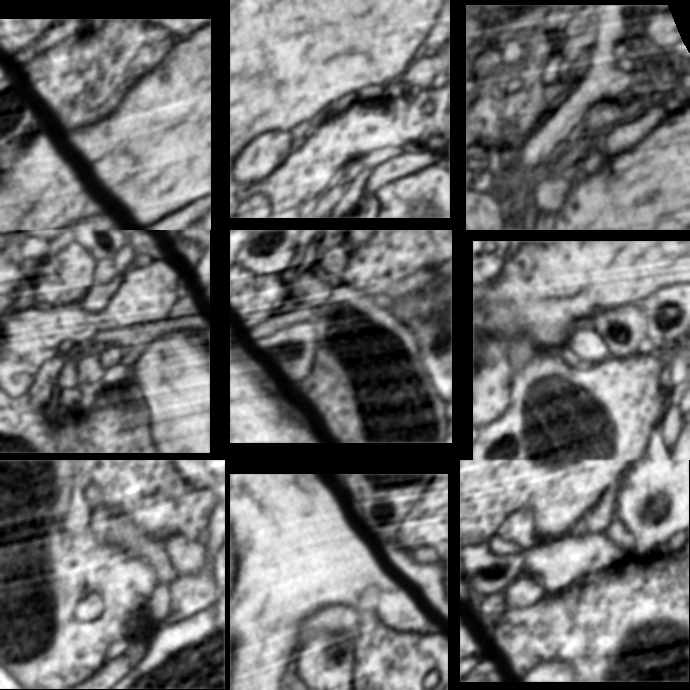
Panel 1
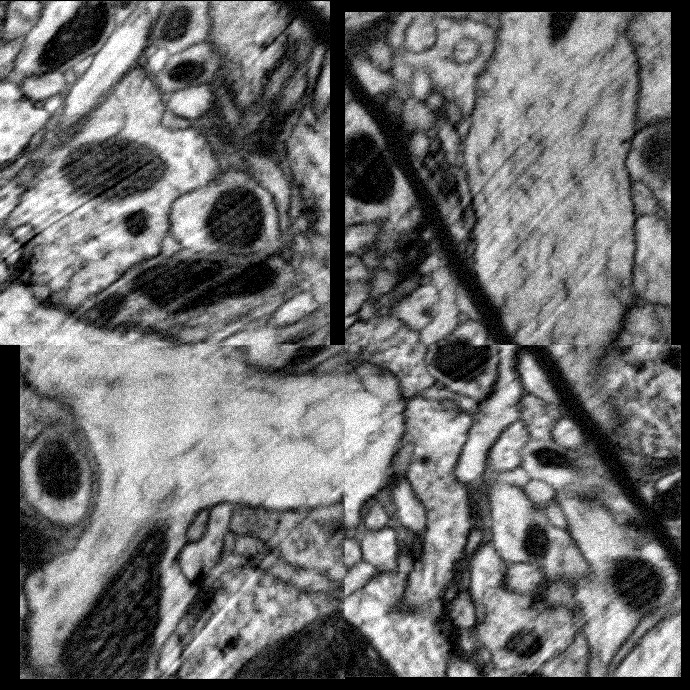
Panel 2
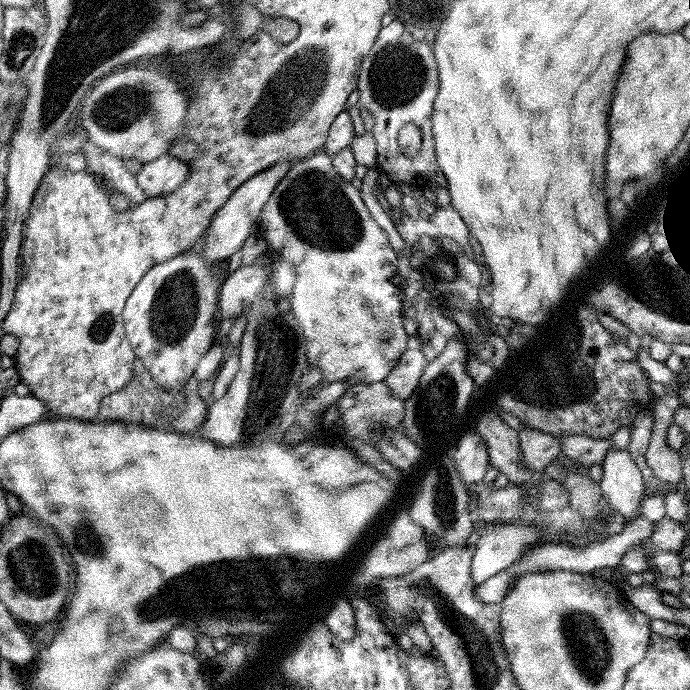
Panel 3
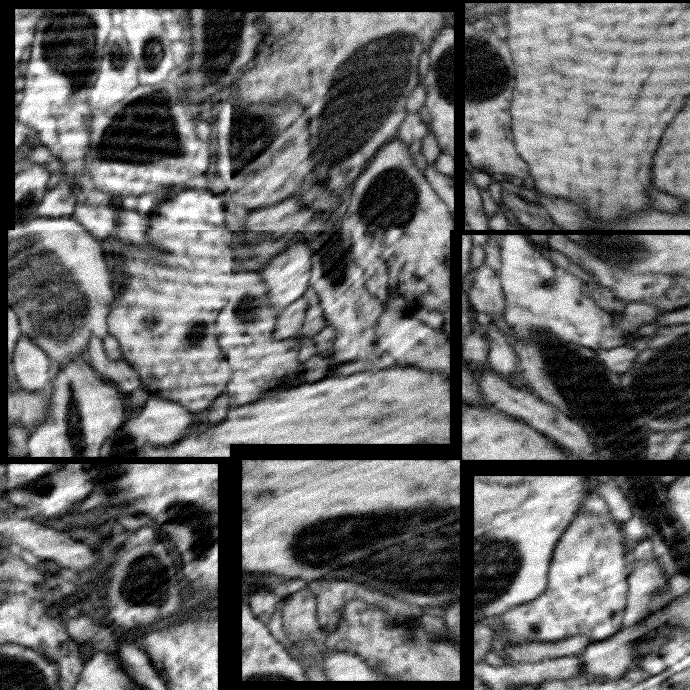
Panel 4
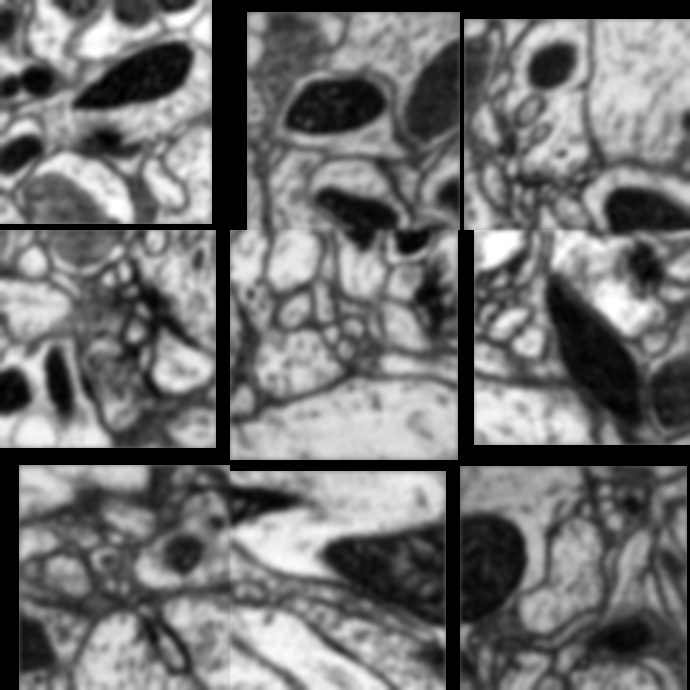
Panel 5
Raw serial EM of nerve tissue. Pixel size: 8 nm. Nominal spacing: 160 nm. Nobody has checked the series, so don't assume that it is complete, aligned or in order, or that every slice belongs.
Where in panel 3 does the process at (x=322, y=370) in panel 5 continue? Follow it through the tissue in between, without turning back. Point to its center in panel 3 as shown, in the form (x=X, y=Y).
(x=171, y=315)

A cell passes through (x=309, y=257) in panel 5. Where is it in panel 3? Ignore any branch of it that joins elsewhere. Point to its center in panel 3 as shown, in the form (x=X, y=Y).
(x=238, y=218)

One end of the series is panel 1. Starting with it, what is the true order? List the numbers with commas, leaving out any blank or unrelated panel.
1, 2, 3, 4, 5

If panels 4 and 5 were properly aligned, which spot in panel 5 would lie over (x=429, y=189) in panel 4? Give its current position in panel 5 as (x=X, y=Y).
(x=491, y=202)

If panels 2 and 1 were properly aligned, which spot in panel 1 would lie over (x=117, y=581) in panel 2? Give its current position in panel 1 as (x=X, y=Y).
(x=234, y=675)

